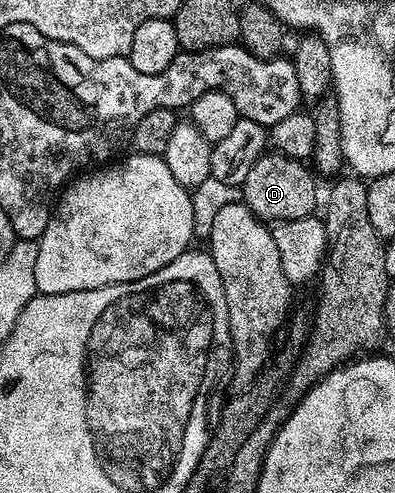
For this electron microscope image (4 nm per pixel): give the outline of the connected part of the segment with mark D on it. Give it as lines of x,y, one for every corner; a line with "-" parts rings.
264,153
257,161
253,161
253,169
249,169
249,177
245,177
241,188
241,199
257,218
264,221
300,219
301,217
312,214
316,210
314,178
316,179
316,176
306,162
300,161
293,156

